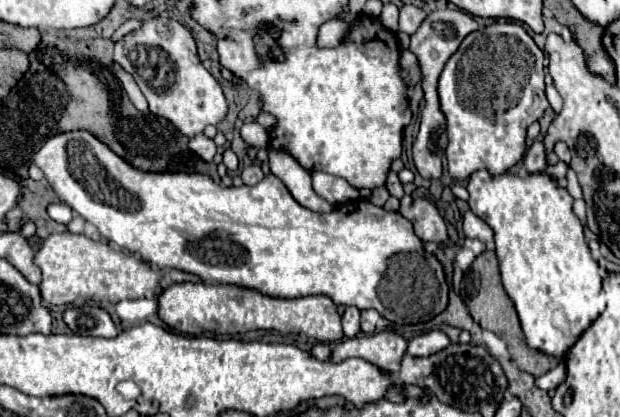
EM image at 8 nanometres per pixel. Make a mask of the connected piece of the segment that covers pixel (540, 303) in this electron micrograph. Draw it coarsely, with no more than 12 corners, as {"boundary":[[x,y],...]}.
{"boundary":[[548,172],[468,176],[528,346],[562,360],[602,278]]}

